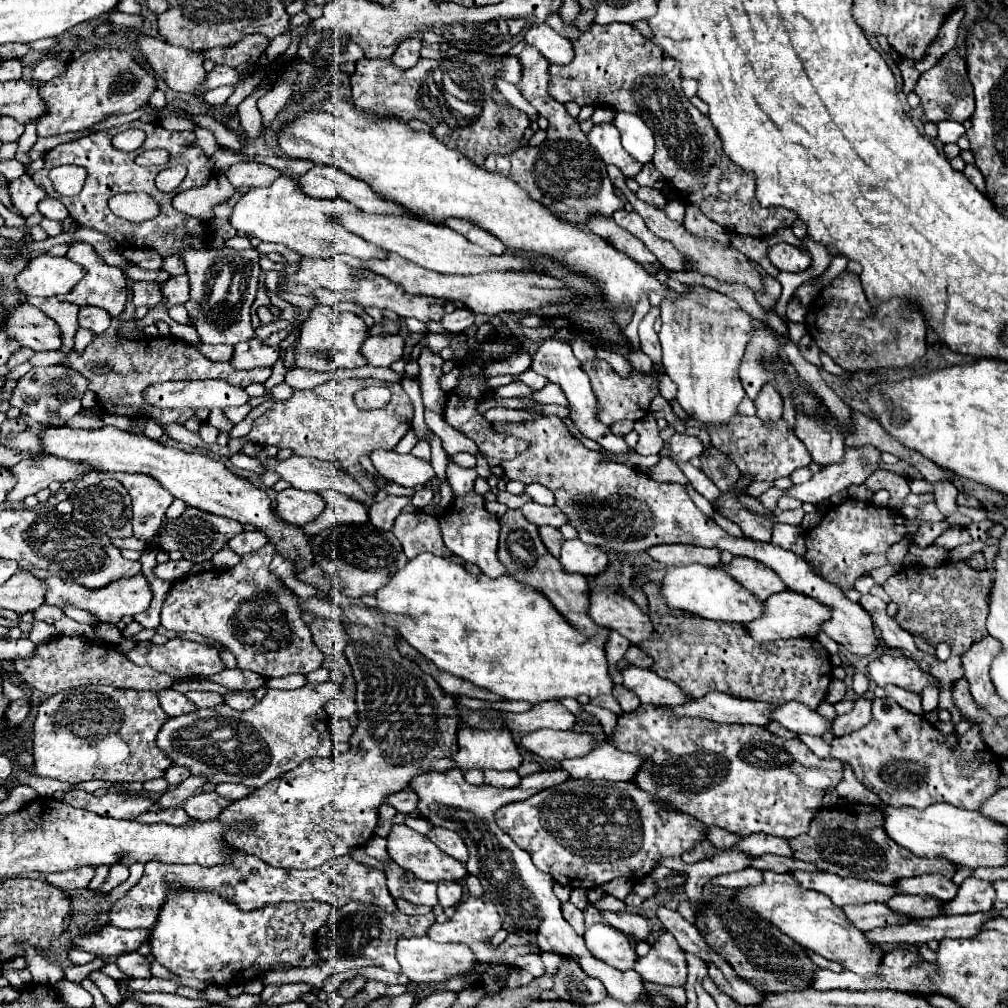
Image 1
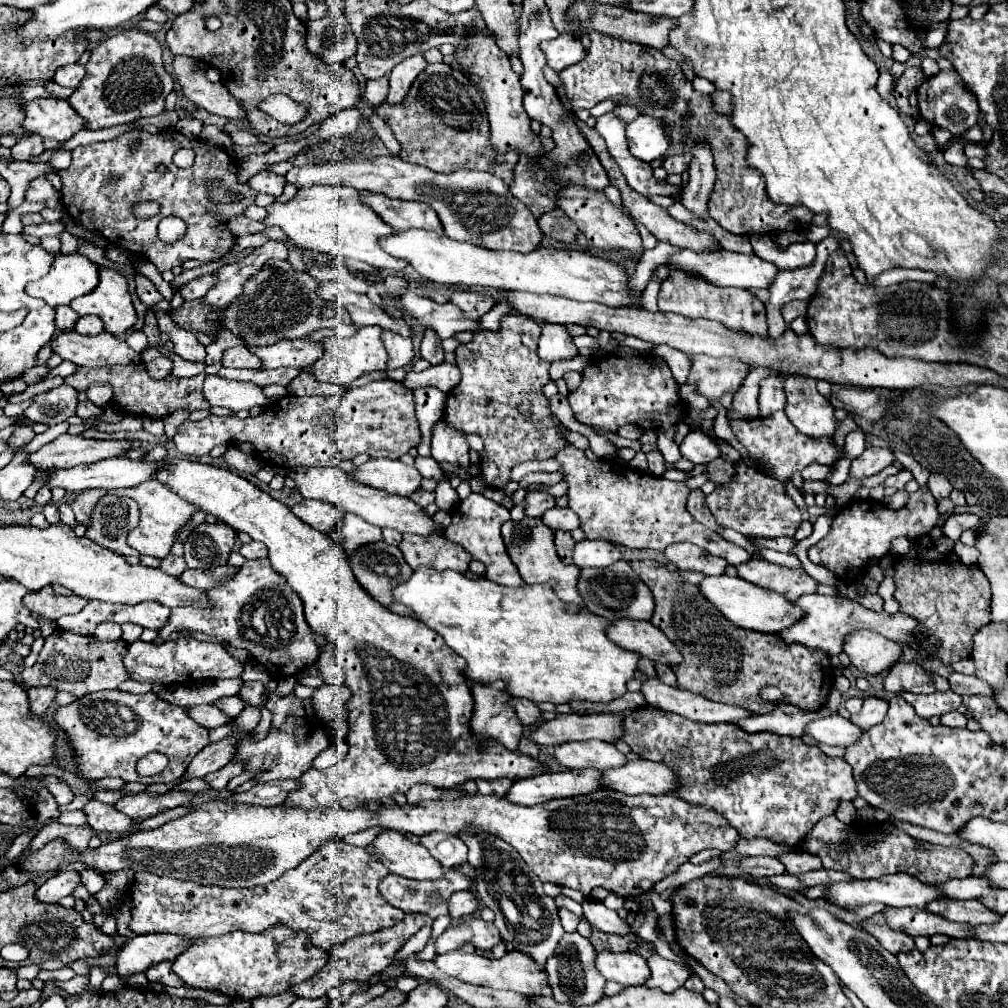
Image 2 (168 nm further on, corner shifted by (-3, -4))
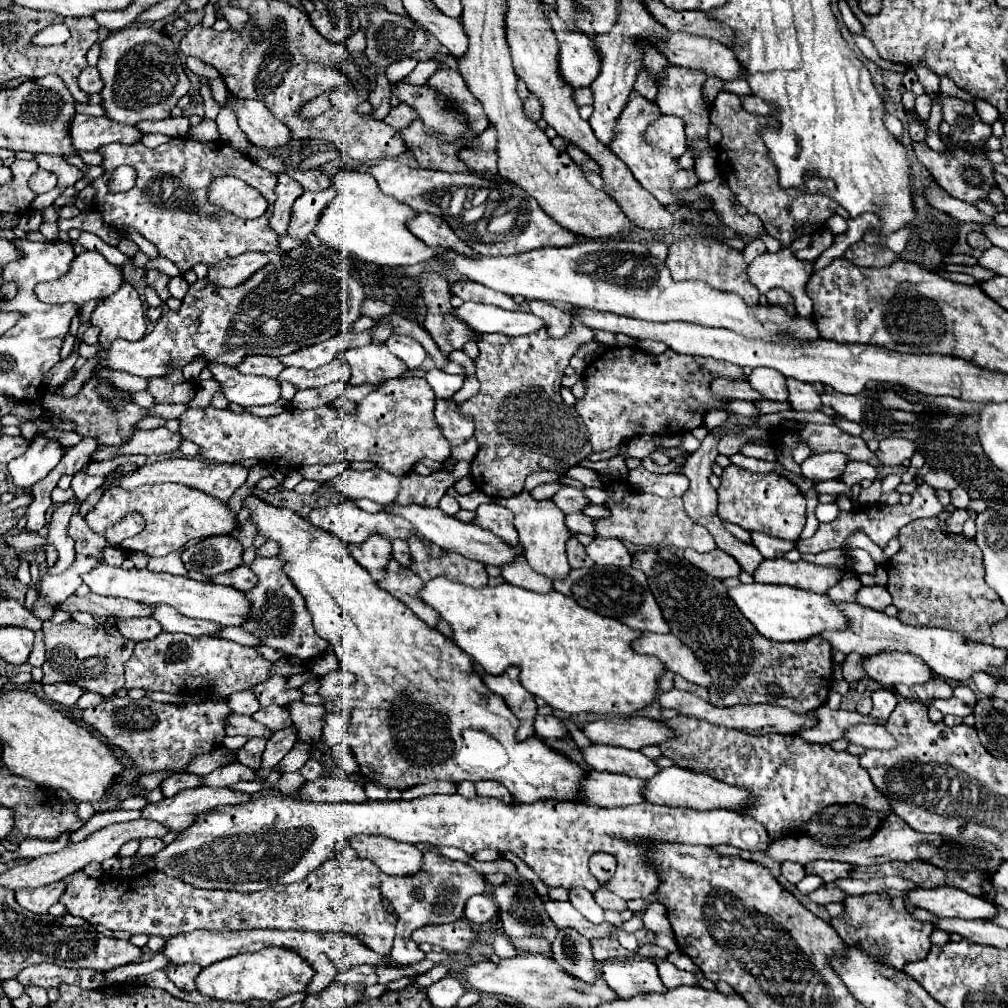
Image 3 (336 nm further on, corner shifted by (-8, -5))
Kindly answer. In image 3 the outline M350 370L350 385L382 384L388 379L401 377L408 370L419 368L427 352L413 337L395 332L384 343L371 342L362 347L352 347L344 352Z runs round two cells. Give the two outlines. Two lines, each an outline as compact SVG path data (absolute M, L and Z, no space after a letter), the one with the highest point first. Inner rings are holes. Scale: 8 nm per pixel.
M395 332L384 342L389 352L405 363L407 370L419 368L427 356L427 352L413 337L398 335Z
M371 342L362 347L352 347L344 352L350 370L350 385L382 384L388 379L401 377L407 367L401 359L389 352L385 343Z

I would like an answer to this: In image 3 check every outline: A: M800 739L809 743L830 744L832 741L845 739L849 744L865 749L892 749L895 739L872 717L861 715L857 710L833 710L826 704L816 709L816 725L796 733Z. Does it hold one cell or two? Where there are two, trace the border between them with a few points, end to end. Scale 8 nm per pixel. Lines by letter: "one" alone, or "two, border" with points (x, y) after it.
A: two, border (876, 723), (853, 724), (842, 736)

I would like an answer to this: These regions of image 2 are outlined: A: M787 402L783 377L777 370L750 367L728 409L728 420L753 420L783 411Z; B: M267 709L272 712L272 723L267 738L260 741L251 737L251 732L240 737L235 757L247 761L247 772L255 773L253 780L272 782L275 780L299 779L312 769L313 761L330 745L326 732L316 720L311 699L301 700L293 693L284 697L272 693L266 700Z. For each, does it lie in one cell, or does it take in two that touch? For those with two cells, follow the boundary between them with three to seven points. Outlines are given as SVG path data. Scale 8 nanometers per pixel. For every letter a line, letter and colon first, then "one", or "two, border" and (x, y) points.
A: two, border (777, 374), (770, 374), (758, 383), (757, 402), (760, 416)
B: one

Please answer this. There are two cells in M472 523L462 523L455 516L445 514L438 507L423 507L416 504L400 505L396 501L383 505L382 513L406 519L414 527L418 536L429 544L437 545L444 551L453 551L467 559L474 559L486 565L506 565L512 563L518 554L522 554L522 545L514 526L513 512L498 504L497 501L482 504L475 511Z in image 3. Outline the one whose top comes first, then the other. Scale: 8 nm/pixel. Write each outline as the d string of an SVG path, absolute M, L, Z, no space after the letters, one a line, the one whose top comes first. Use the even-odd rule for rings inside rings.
M396 501L383 505L382 513L406 519L414 527L418 536L427 540L429 544L437 545L444 551L453 551L467 559L474 559L486 565L506 565L512 563L518 554L522 554L522 545L510 546L500 537L483 529L474 523L462 523L455 516L445 514L438 507L423 507L416 504L400 505Z
M494 501L482 504L474 512L474 525L488 529L510 546L519 545L518 534L514 526L514 516L510 509L506 509Z

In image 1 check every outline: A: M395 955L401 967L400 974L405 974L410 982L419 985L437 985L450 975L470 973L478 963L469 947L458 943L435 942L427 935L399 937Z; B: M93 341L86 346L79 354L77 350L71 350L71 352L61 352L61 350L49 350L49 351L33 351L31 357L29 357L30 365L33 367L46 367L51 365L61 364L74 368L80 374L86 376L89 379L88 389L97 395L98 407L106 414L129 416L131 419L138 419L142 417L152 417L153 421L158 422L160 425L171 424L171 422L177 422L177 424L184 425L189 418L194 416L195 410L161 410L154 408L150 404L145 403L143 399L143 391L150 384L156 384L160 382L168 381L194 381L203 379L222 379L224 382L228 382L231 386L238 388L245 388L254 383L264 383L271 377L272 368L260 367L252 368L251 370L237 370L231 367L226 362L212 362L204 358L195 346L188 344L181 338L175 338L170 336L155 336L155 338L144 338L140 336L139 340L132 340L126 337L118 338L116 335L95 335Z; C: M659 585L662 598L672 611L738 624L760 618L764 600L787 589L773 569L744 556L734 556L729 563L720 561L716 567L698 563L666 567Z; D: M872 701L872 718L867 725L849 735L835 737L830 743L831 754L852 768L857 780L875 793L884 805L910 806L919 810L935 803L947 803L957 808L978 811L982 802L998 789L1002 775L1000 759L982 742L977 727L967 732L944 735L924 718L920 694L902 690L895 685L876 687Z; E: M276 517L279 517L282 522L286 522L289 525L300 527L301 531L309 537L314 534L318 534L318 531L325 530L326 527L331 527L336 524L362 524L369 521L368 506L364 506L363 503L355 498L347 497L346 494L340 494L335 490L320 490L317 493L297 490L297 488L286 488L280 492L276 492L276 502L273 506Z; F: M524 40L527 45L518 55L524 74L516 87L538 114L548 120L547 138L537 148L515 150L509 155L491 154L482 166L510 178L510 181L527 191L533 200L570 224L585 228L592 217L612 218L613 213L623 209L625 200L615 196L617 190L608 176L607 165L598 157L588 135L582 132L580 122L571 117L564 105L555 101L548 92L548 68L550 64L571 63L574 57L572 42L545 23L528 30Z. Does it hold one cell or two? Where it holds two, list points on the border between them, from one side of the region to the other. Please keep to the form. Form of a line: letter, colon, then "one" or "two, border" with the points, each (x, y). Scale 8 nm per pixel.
A: one
B: one
C: two, border (716, 567), (722, 569), (758, 600), (763, 601)
D: two, border (876, 699), (889, 697), (902, 708), (922, 715)
E: two, border (318, 493), (325, 503), (323, 509), (310, 522), (300, 527)
F: two, border (527, 45), (532, 45), (550, 63)

